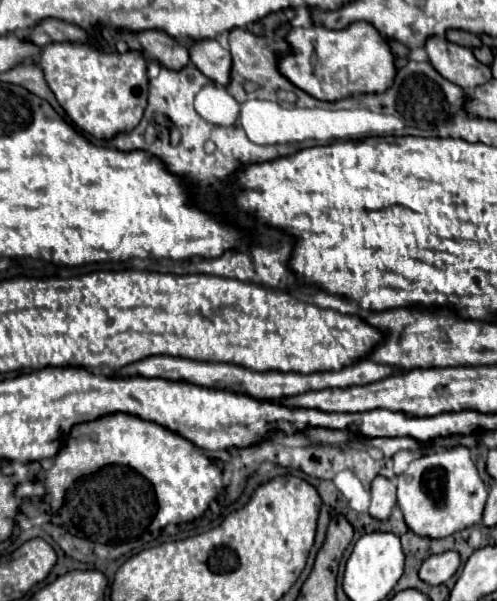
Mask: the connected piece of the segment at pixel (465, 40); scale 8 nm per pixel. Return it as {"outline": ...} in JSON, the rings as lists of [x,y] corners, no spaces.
{"outline":[[[449,30],[447,32],[447,40],[455,42],[459,46],[465,46],[465,48],[477,48],[477,46],[481,46],[479,36],[471,34],[471,32],[465,32],[465,30]]]}

